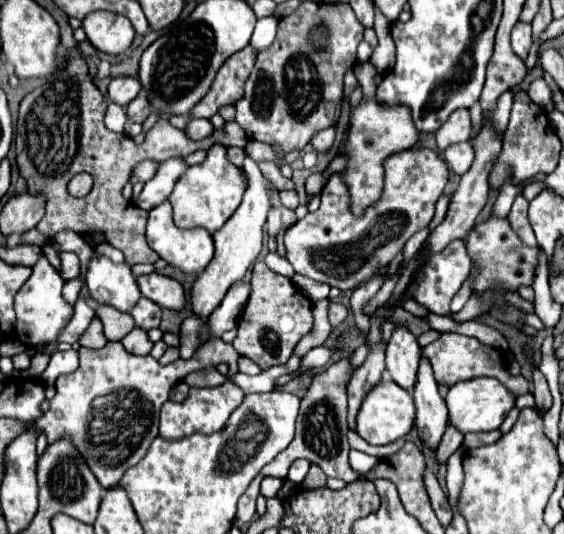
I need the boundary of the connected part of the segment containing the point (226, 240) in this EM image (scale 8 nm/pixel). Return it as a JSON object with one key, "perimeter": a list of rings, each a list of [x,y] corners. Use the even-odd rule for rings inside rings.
{"perimeter":[[[247,154],[242,165],[245,173],[249,175],[249,187],[243,195],[241,205],[237,207],[237,211],[231,215],[231,219],[213,233],[213,241],[215,241],[215,255],[211,259],[211,263],[197,275],[193,287],[191,287],[191,311],[193,315],[197,315],[203,321],[203,327],[199,331],[199,339],[205,343],[211,337],[211,331],[207,327],[207,319],[209,315],[221,305],[225,293],[229,291],[229,287],[237,281],[243,279],[243,275],[247,273],[247,269],[257,261],[257,255],[261,251],[261,239],[263,239],[263,225],[267,221],[267,211],[269,211],[269,189],[271,183],[269,179],[265,179],[261,175],[258,164],[253,161]]]}

